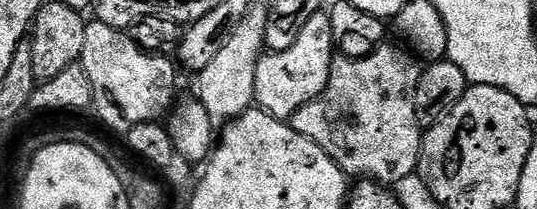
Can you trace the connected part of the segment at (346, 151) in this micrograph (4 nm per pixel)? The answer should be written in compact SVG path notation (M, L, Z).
M384 44L364 58L344 58L336 56L331 62L329 84L309 104L302 106L290 118L289 125L301 136L313 140L343 173L359 180L370 180L380 184L403 182L419 169L419 157L423 147L424 127L417 120L417 80L421 73L420 63L415 54L402 45Z

